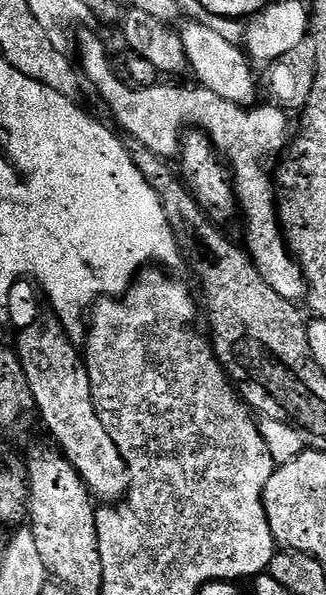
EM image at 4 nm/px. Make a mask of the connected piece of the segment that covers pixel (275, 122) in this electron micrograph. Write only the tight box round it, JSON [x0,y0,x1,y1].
[78,29,308,301]

